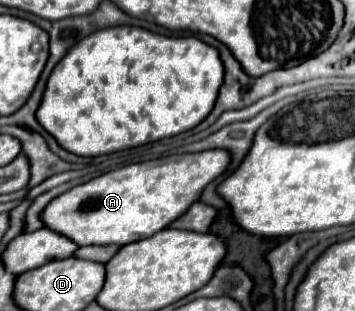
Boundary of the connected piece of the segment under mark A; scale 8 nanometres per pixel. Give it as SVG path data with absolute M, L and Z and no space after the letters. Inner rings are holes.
M205 150L197 154L163 156L149 162L129 164L101 174L85 184L73 186L53 198L41 212L45 228L75 240L77 246L117 244L125 246L167 228L201 194L201 190L221 176L229 166L225 150Z

